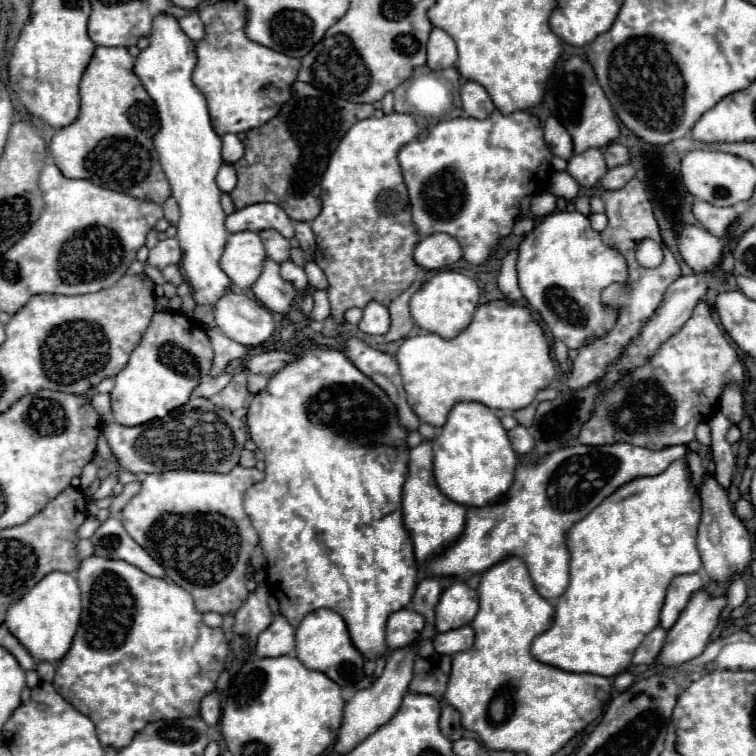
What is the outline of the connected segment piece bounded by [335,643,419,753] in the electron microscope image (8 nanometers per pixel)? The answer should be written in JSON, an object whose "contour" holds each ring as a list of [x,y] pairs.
{"contour":[[[415,643],[413,647],[401,647],[397,651],[391,651],[387,655],[387,663],[385,663],[381,677],[371,687],[357,691],[355,697],[345,705],[343,725],[339,729],[335,751],[349,753],[357,743],[361,743],[367,735],[377,731],[377,727],[385,725],[397,713],[397,707],[401,705],[403,695],[407,693],[407,685],[413,679],[413,661],[417,657],[417,649],[419,649],[419,645]]]}

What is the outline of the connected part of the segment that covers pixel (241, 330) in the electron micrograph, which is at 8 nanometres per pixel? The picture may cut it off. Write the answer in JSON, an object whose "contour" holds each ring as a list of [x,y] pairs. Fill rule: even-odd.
{"contour":[[[235,291],[217,301],[215,323],[229,339],[251,347],[265,343],[275,333],[273,315],[255,299]]]}

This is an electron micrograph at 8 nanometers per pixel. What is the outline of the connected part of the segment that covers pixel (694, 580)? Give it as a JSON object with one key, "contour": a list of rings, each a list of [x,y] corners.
{"contour":[[[693,573],[693,575],[679,575],[671,581],[669,589],[667,589],[667,597],[665,597],[665,605],[661,609],[661,627],[665,627],[665,631],[669,631],[673,627],[673,623],[677,621],[679,613],[685,609],[689,597],[693,591],[703,587],[703,579]]]}

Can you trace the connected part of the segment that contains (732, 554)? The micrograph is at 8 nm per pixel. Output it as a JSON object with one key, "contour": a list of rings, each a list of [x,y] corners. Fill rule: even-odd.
{"contour":[[[705,471],[705,477],[699,483],[699,493],[701,493],[701,501],[703,501],[703,515],[699,521],[697,547],[701,553],[709,583],[713,583],[713,593],[725,595],[727,581],[741,575],[741,571],[751,561],[751,537],[749,537],[747,529],[743,527],[741,519],[735,515],[733,505],[727,497],[727,491],[717,483],[717,479],[709,471]]]}

